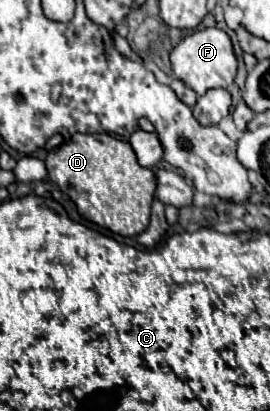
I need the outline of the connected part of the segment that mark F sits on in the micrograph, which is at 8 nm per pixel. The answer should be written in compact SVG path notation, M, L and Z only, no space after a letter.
M202 28L188 34L172 52L170 52L172 72L178 80L190 86L198 96L210 88L228 88L236 76L236 56L228 34L220 28Z

